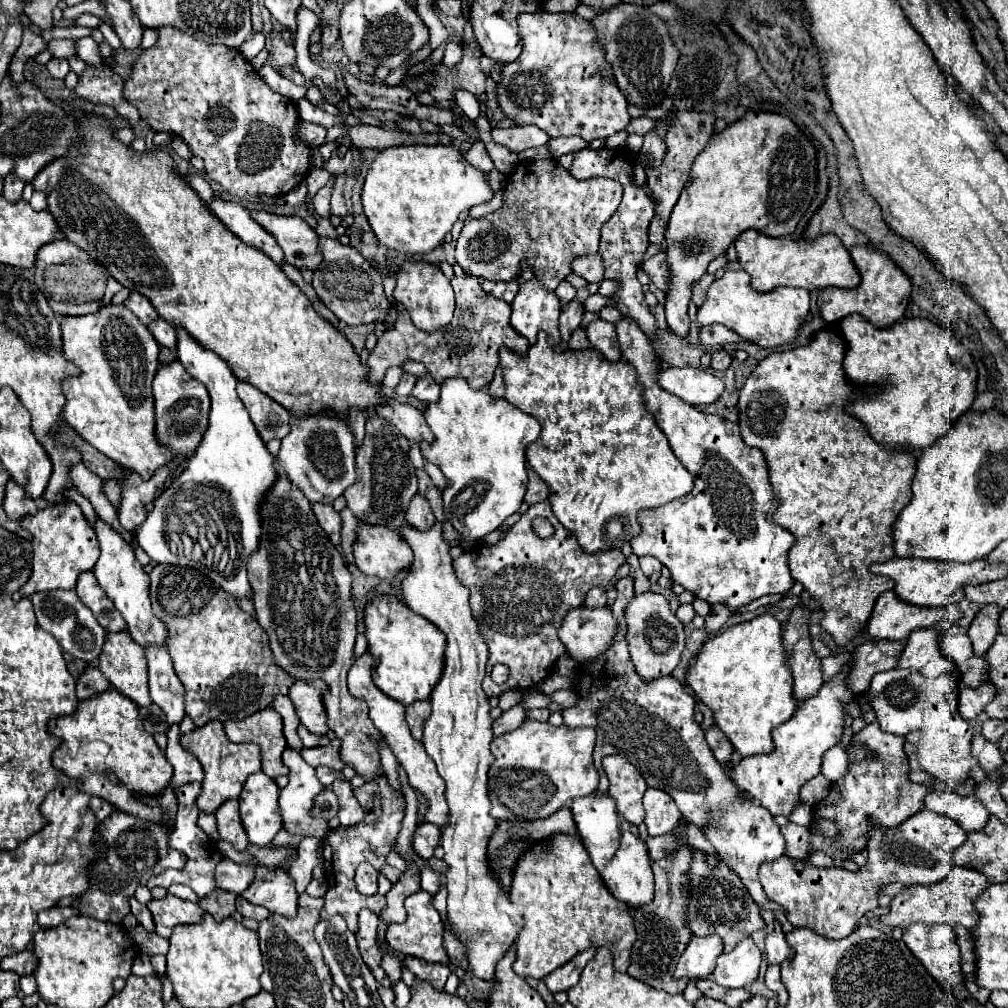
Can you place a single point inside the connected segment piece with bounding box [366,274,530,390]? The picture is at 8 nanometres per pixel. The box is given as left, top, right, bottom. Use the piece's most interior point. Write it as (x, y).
(468, 346)

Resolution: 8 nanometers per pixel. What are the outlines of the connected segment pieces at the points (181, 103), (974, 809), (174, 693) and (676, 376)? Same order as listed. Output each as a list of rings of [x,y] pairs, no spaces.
[[[160,26],[158,42],[152,48],[142,50],[132,64],[132,72],[124,82],[124,100],[138,108],[140,120],[154,132],[180,136],[190,152],[204,160],[206,176],[222,184],[236,200],[260,202],[256,198],[258,194],[284,196],[304,180],[312,166],[310,146],[294,140],[300,124],[296,104],[290,98],[272,92],[238,50],[200,42],[172,26]]]
[[[934,790],[926,796],[926,808],[956,820],[964,832],[974,832],[986,826],[990,814],[976,796],[958,796],[952,790]]]
[[[146,648],[148,674],[150,674],[150,698],[166,714],[168,726],[180,724],[184,712],[184,686],[178,680],[170,654],[166,648]]]
[[[668,368],[658,376],[660,386],[692,406],[716,402],[724,392],[724,382],[704,368]]]

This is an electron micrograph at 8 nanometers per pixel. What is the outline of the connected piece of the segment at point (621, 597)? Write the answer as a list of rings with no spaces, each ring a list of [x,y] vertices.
[[[626,576],[626,578],[618,580],[616,590],[618,590],[618,598],[612,604],[612,610],[614,610],[616,620],[624,620],[624,610],[626,610],[628,602],[634,598],[634,580],[632,580],[632,576]]]

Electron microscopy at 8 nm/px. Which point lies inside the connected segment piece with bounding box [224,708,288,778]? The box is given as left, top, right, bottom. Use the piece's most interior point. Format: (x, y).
(265, 727)

